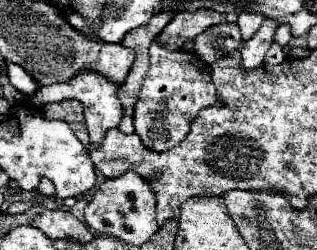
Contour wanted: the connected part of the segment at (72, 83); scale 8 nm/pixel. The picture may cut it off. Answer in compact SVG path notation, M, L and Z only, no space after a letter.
M82 70L82 72L78 72L78 76L72 76L66 82L58 82L58 84L50 84L50 86L38 86L38 90L28 100L32 106L42 108L46 102L60 102L64 98L76 98L78 102L84 104L86 126L90 132L90 142L94 146L98 146L102 142L106 130L118 128L118 122L122 118L122 106L118 100L118 84L114 84L112 80L106 80L106 76L102 76L100 72Z

